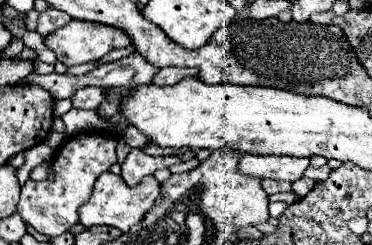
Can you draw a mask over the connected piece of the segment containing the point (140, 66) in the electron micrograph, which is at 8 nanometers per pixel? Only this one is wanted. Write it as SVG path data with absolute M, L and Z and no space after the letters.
M134 52L128 58L122 58L118 62L100 64L92 72L84 76L76 76L74 80L78 86L100 86L104 90L110 88L138 88L152 82L152 76L158 72L152 64L148 64L138 52Z

